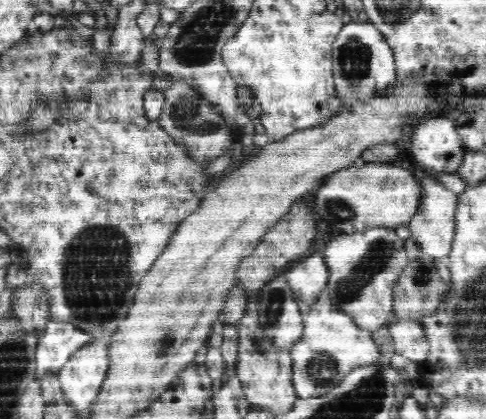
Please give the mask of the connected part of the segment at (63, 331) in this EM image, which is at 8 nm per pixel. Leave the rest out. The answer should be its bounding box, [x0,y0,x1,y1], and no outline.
[36,320,92,377]

